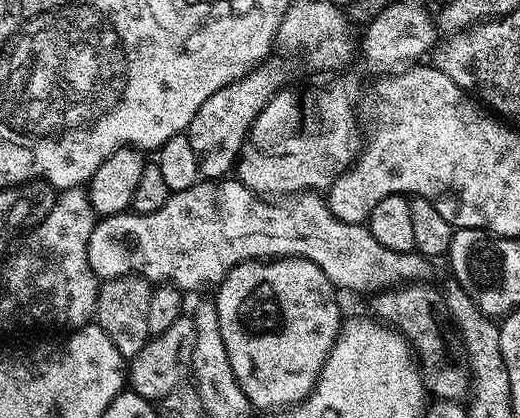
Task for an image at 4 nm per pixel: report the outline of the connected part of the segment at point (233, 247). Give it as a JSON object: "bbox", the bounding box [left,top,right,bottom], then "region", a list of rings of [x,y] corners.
{"bbox":[88,178,433,294],"region":[[[236,178],[219,181],[200,180],[187,190],[169,193],[165,205],[153,214],[120,213],[101,217],[91,232],[88,261],[99,279],[137,274],[150,282],[171,280],[184,292],[204,284],[219,285],[234,265],[251,259],[281,259],[298,256],[312,261],[337,289],[348,292],[379,294],[401,286],[423,285],[432,276],[433,261],[419,252],[399,252],[382,246],[364,224],[347,224],[337,220],[327,199],[313,189],[290,192],[270,199],[246,187]]]}

